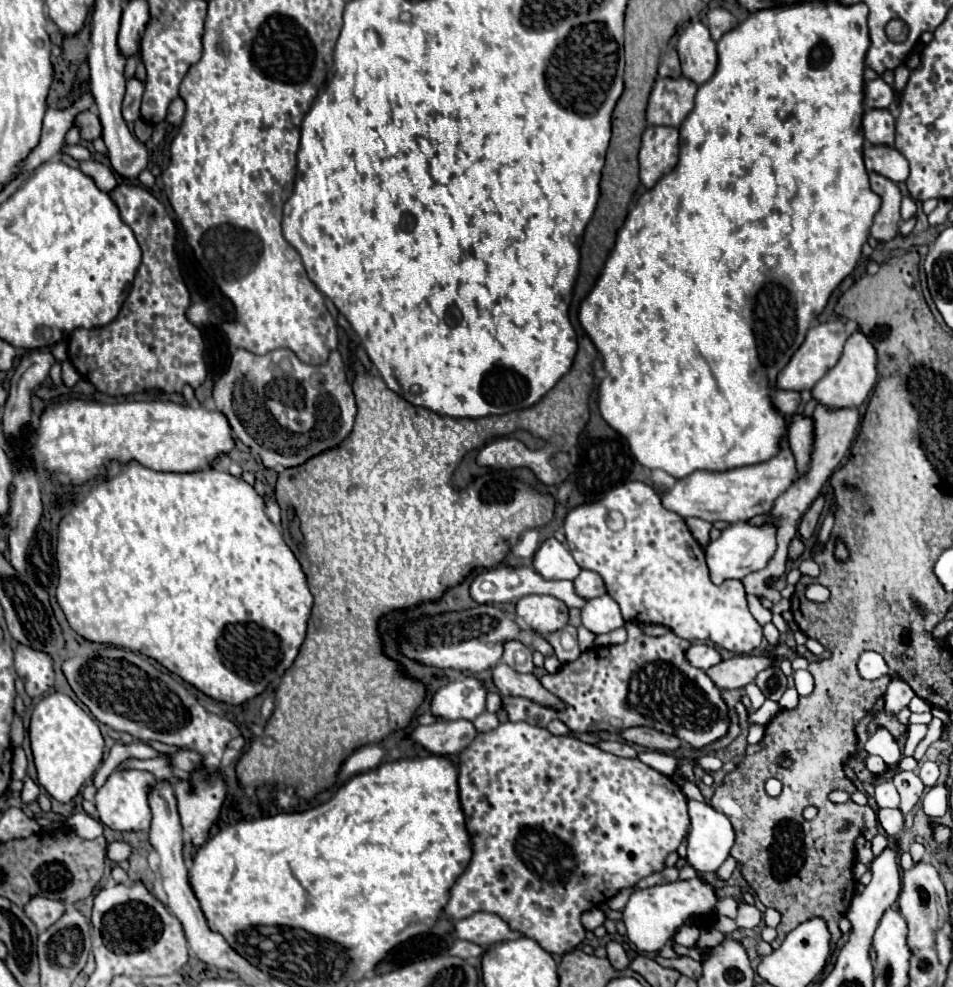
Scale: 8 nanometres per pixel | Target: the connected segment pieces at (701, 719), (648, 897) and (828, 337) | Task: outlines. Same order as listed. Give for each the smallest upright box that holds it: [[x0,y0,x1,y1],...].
[[503,624,731,750],[623,876,719,952],[777,320,847,392]]

